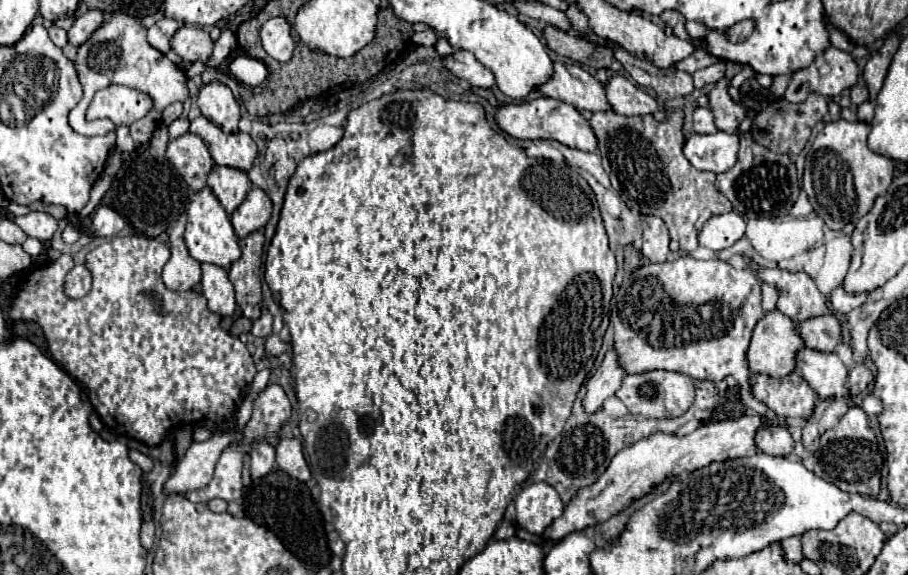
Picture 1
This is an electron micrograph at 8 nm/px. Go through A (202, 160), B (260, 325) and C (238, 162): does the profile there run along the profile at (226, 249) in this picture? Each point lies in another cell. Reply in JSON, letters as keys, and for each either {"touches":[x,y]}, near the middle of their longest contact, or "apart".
{"A":{"touches":[198,191]},"B":"apart","C":"apart"}

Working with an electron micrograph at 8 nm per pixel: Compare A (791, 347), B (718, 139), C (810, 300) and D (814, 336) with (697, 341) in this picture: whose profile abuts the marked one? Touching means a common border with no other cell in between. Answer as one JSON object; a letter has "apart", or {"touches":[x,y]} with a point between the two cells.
{"A":{"touches":[750,342]},"B":"apart","C":{"touches":[756,273]},"D":"apart"}

